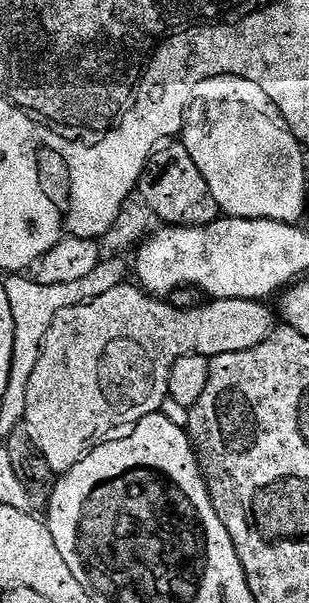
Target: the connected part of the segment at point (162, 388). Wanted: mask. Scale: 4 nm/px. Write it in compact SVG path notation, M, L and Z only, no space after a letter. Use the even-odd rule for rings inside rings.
M127 281L116 289L108 289L104 297L56 313L26 390L24 422L33 450L42 456L51 472L70 471L95 447L105 444L113 433L133 428L144 417L161 412L162 402L170 393L172 365L176 365L180 357L236 353L255 347L269 337L276 320L266 306L257 299L215 299L203 302L201 307L181 311L165 298L155 297Z

